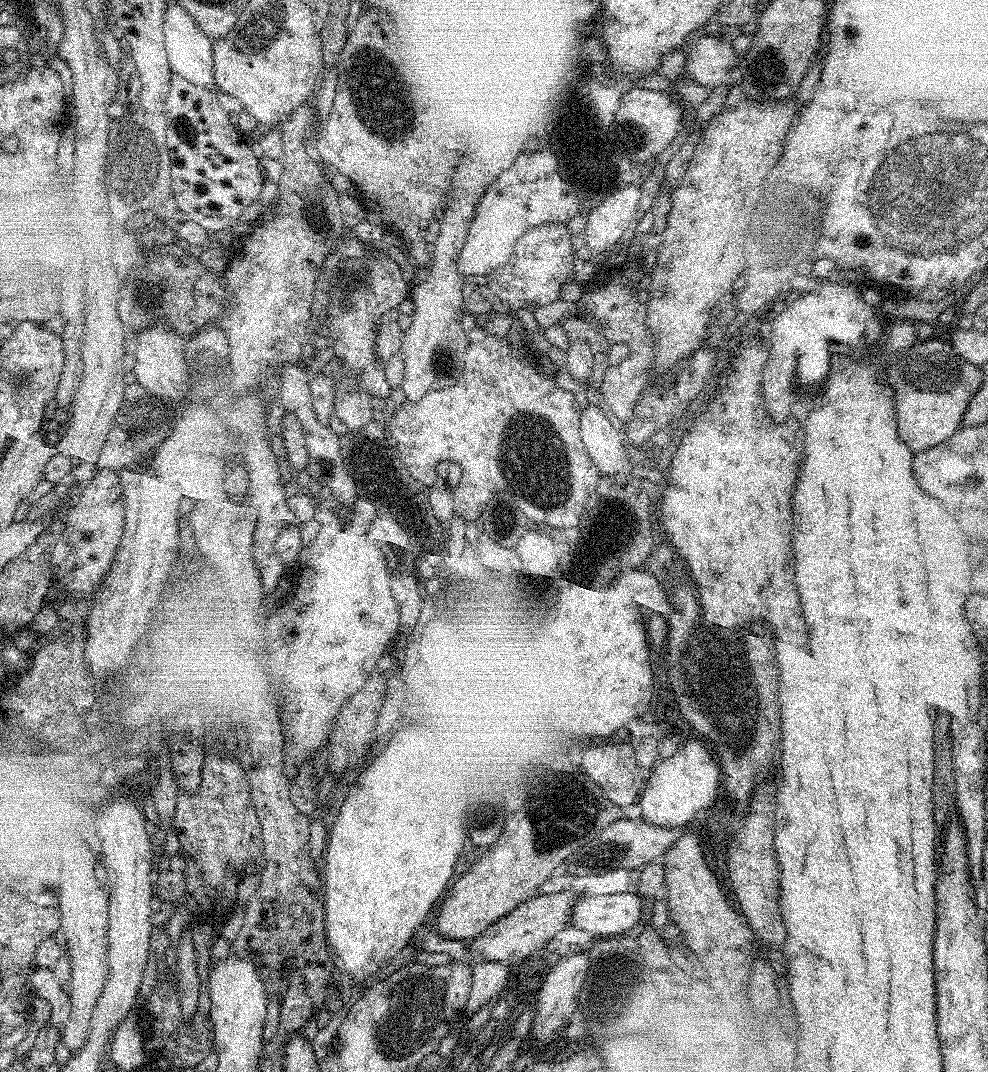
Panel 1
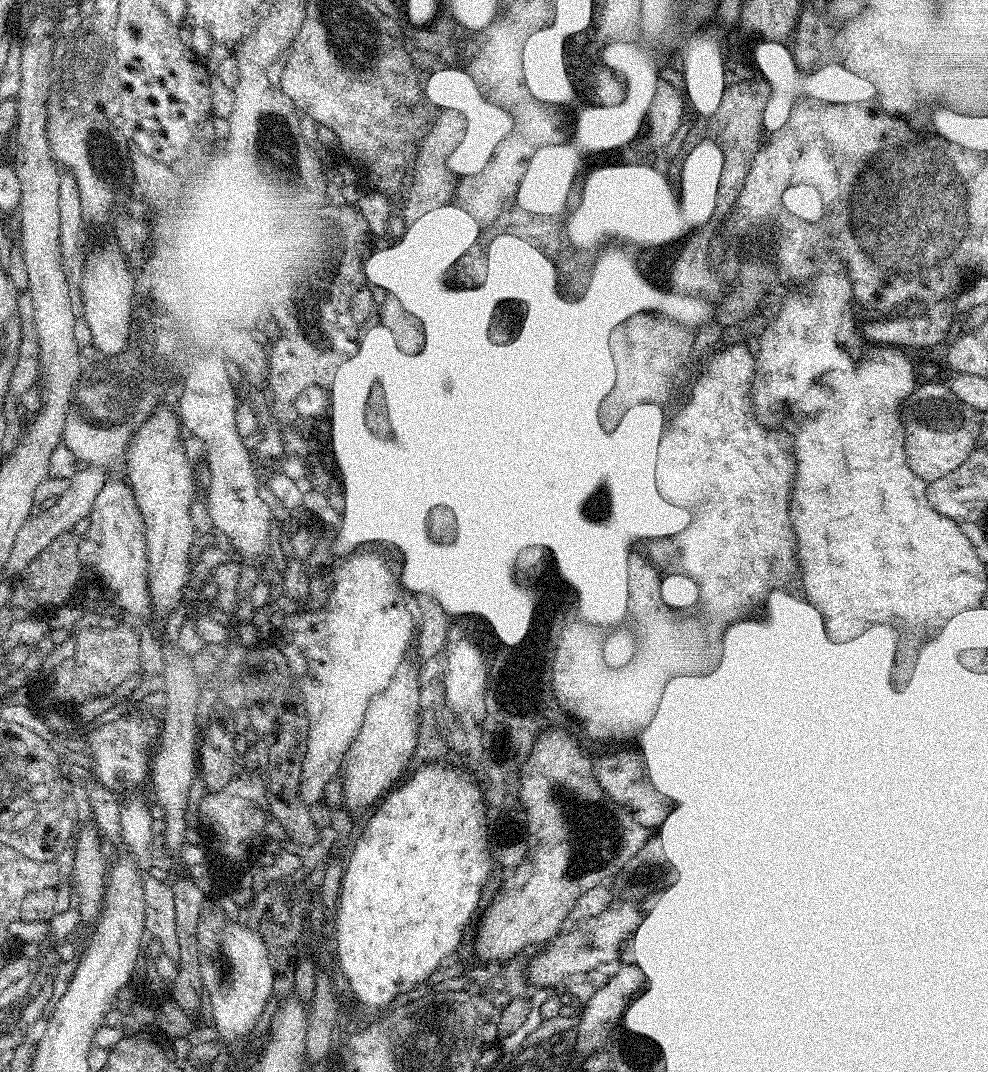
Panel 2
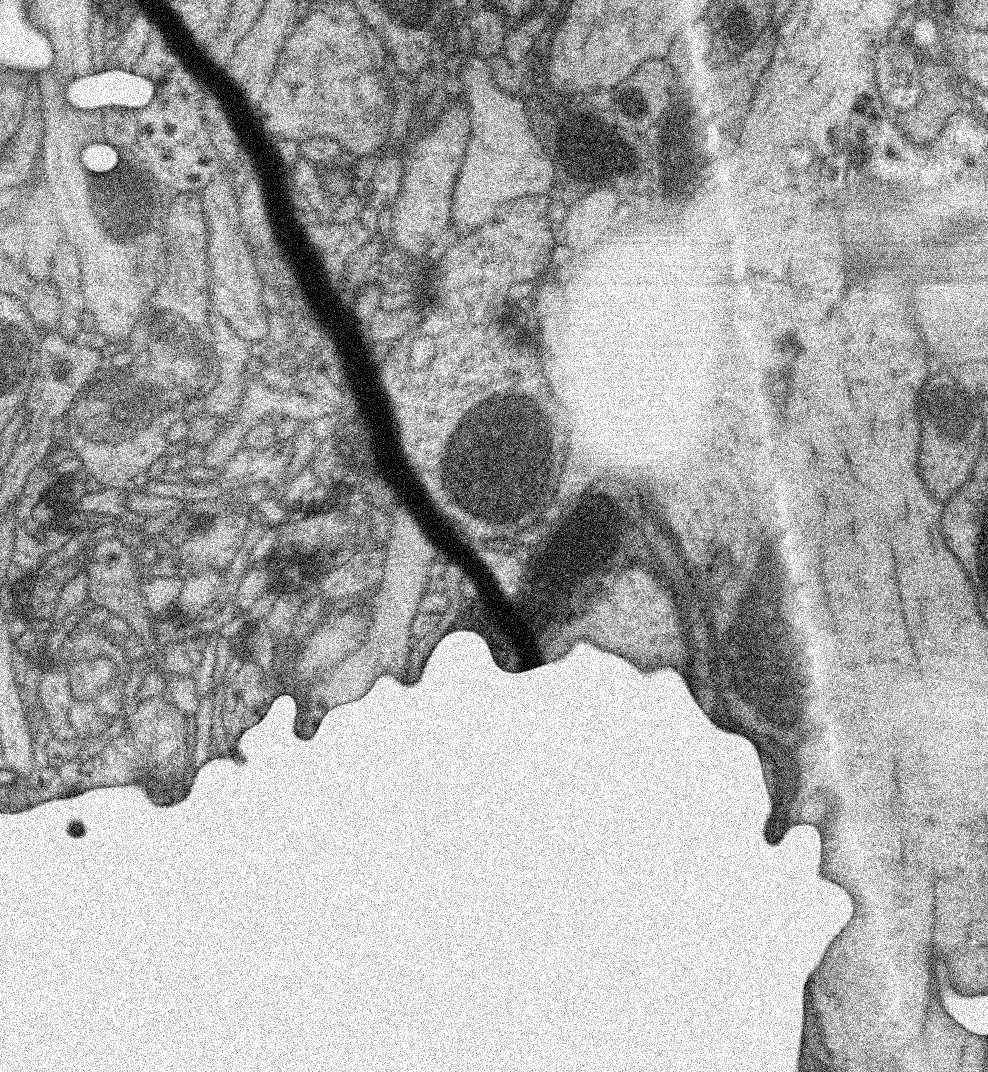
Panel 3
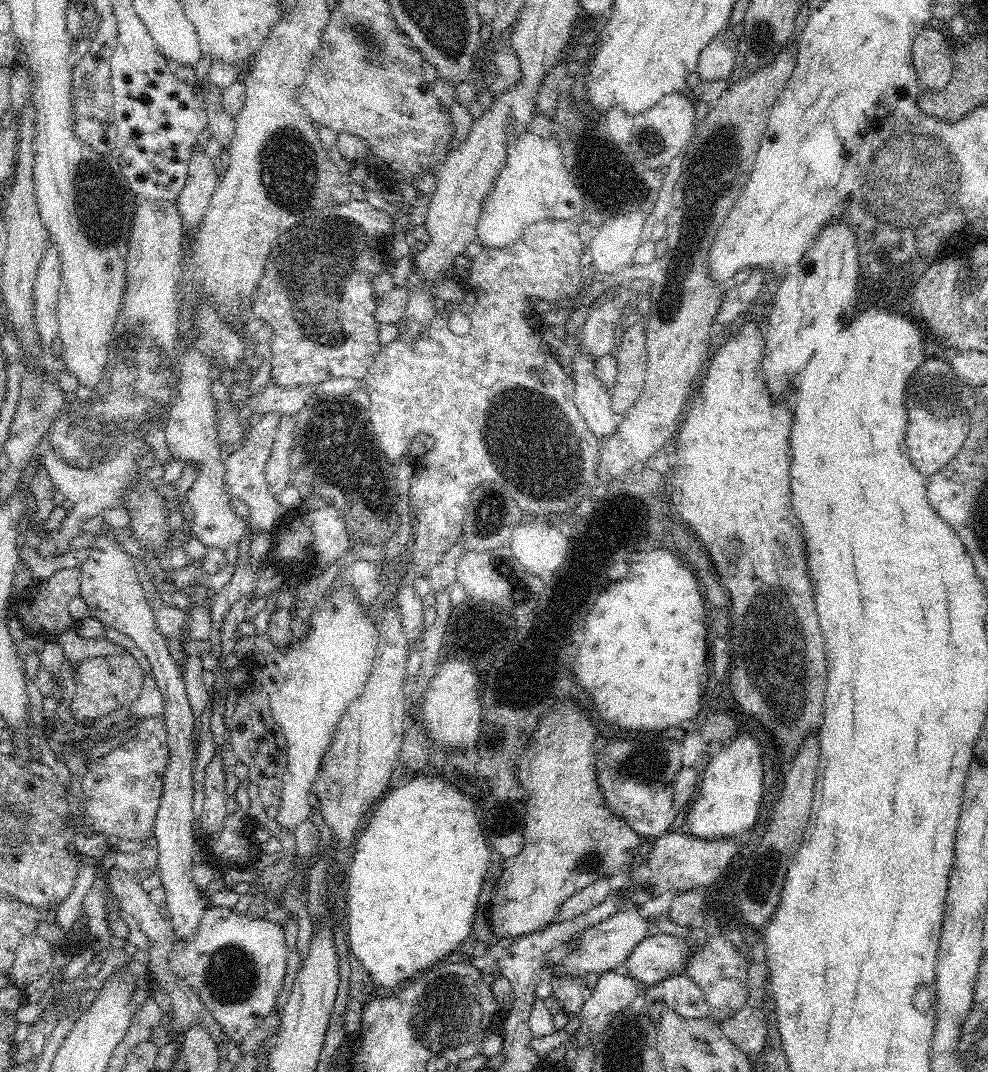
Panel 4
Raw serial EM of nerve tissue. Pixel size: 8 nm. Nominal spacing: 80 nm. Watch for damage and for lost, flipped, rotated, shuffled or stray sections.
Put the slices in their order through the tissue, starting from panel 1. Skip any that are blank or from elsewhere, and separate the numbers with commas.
1, 2, 4, 3

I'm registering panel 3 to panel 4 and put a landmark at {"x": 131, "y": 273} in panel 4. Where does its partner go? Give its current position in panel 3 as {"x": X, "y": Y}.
{"x": 161, "y": 258}

